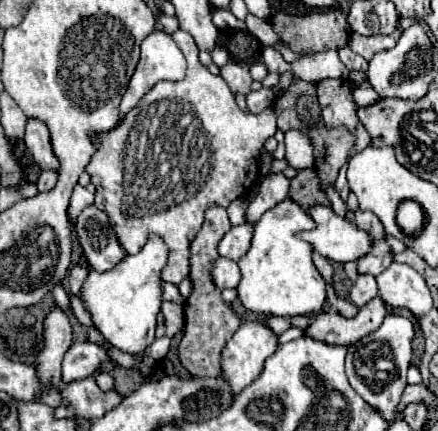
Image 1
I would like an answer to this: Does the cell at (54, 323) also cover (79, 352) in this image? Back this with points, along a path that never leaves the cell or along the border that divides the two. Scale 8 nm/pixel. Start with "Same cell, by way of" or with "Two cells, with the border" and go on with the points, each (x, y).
Two cells, with the border (62, 385), (62, 361), (64, 355), (68, 352), (68, 349), (70, 349), (74, 342)

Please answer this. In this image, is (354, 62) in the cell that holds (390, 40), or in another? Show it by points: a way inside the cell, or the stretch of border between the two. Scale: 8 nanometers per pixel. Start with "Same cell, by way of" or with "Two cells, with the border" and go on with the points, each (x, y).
Two cells, with the border (348, 44), (350, 46), (350, 49), (352, 49), (354, 53), (361, 55), (364, 59), (366, 59), (366, 61), (369, 62)

